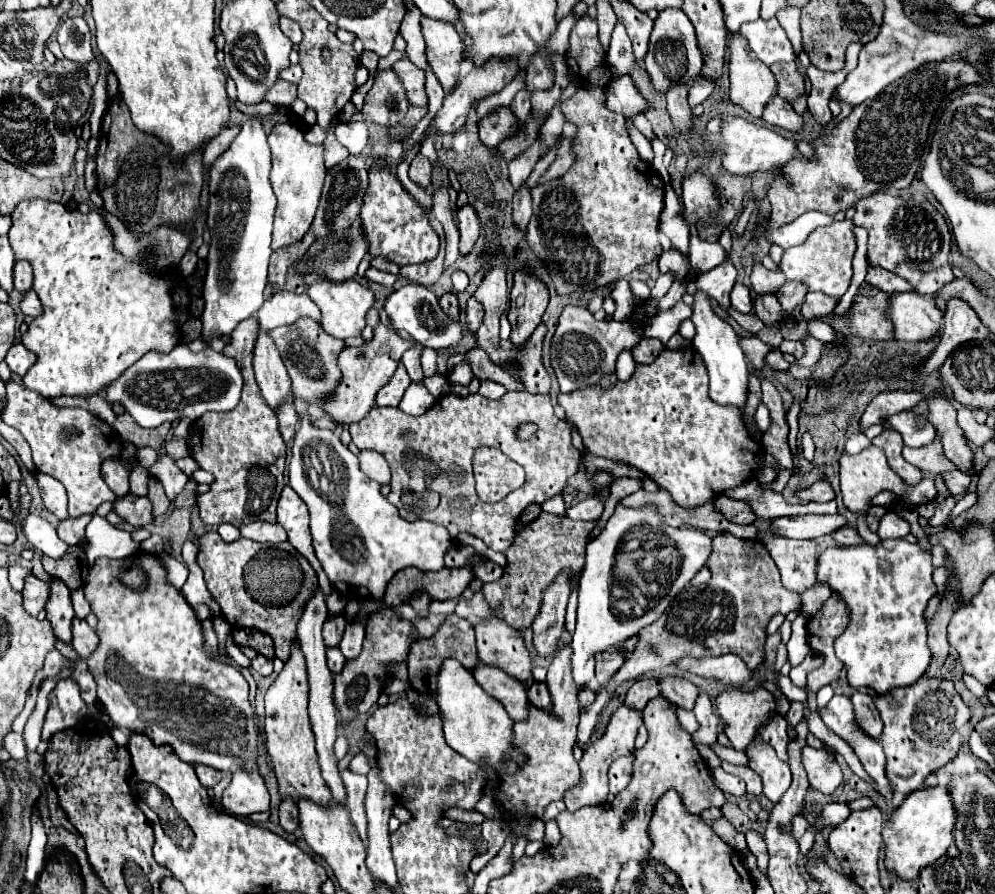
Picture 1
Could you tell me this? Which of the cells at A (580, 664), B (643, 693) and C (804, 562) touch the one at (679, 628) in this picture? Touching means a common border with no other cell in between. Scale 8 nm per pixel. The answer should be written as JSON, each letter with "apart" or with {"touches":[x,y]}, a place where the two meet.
{"A":{"touches":[663,612]},"B":{"touches":[642,676]},"C":{"touches":[777,567]}}

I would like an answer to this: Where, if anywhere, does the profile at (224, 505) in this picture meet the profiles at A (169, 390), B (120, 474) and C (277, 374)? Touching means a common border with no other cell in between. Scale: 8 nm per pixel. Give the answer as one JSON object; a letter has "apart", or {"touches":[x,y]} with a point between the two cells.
{"A":{"touches":[240,393]},"B":"apart","C":{"touches":[255,378]}}

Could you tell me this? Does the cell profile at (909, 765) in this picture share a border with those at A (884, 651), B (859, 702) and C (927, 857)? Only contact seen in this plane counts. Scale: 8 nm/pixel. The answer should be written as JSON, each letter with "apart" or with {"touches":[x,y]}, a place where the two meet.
{"A":{"touches":[899,687]},"B":{"touches":[879,715]},"C":{"touches":[904,799]}}

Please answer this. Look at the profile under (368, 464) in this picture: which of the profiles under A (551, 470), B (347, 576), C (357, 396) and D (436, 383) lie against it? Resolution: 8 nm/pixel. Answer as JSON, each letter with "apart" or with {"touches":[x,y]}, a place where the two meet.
{"A":{"touches":[384,458]},"B":{"touches":[365,473]},"C":"apart","D":"apart"}

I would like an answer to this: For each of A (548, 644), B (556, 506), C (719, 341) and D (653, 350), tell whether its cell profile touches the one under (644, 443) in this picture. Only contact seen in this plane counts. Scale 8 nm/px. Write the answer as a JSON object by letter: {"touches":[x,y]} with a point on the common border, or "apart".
{"A":"apart","B":"apart","C":{"touches":[708,384]},"D":{"touches":[652,361]}}

